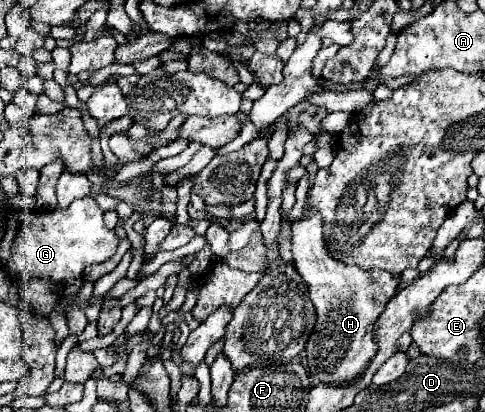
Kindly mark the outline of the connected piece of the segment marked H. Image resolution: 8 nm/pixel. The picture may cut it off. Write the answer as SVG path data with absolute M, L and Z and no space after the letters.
M321 216L301 218L291 224L293 264L303 276L311 302L317 308L315 330L305 346L311 384L351 384L363 376L377 352L375 324L387 302L399 290L399 278L383 270L361 270L329 256L321 232Z

